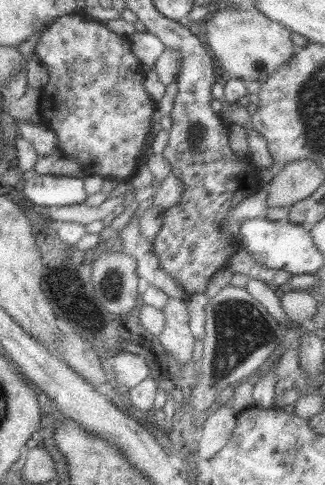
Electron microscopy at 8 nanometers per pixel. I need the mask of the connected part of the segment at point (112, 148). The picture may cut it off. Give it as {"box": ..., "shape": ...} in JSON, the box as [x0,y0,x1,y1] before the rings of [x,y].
{"box":[34,16,157,180],"shape":[[[61,16],[41,31],[34,54],[45,64],[49,73],[49,82],[40,89],[41,122],[57,135],[59,150],[81,164],[81,167],[95,167],[95,173],[105,179],[113,177],[123,180],[135,173],[143,143],[147,142],[152,127],[151,116],[157,107],[144,90],[147,68],[133,55],[128,38],[93,19]]]}

